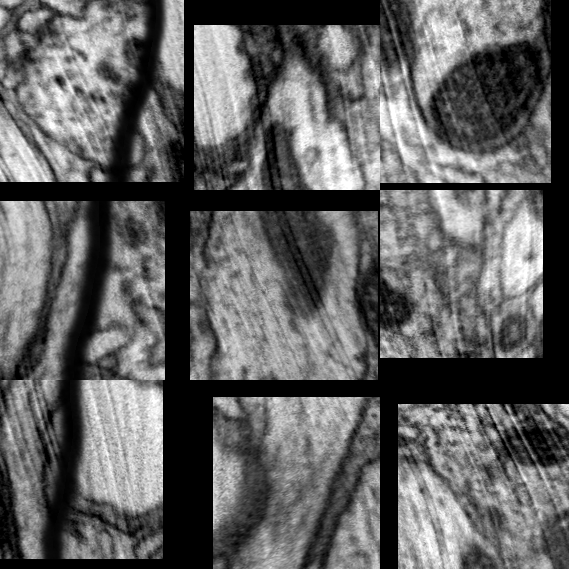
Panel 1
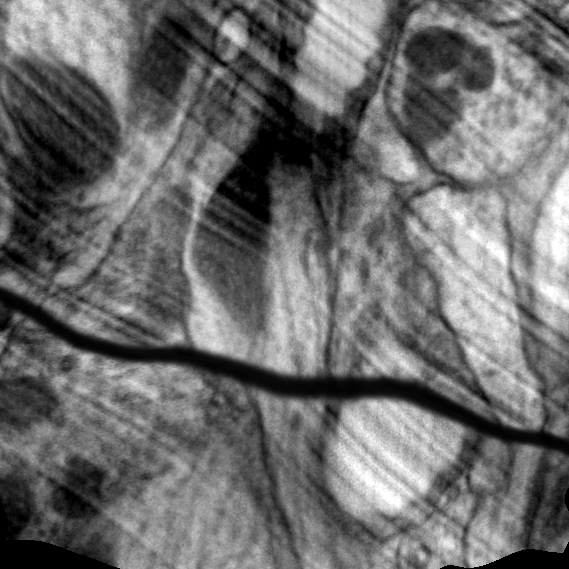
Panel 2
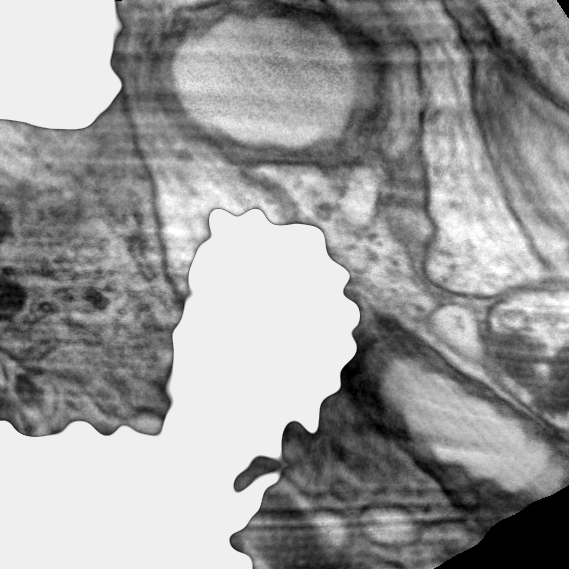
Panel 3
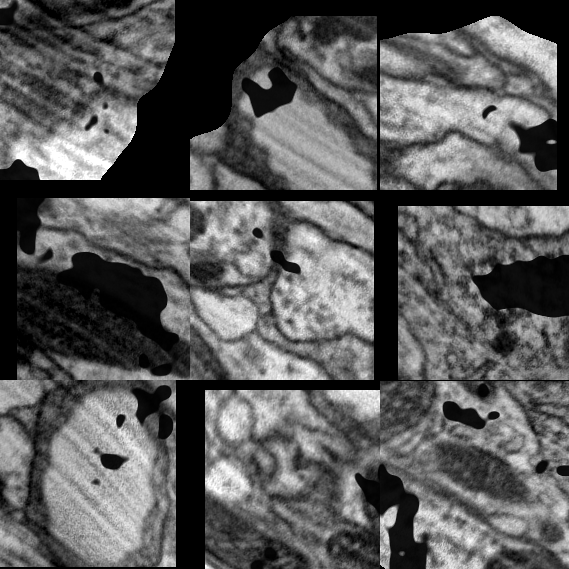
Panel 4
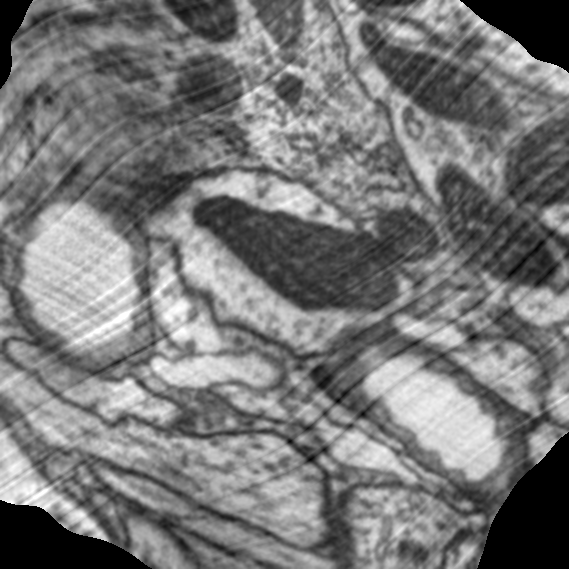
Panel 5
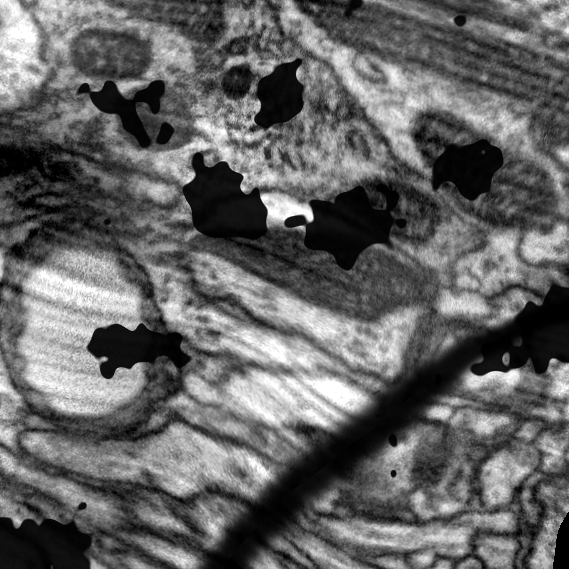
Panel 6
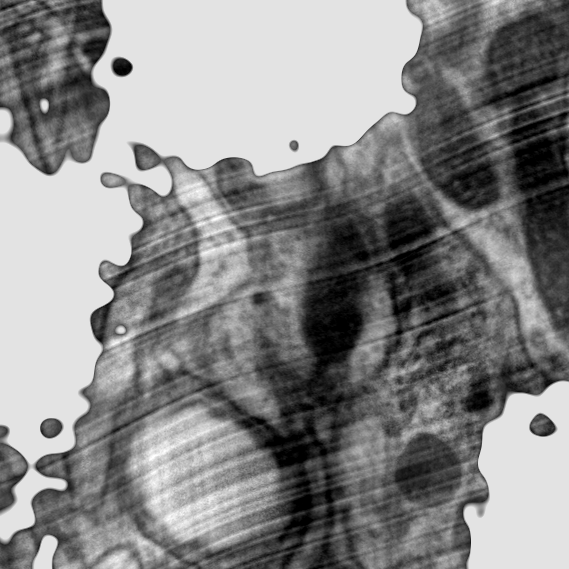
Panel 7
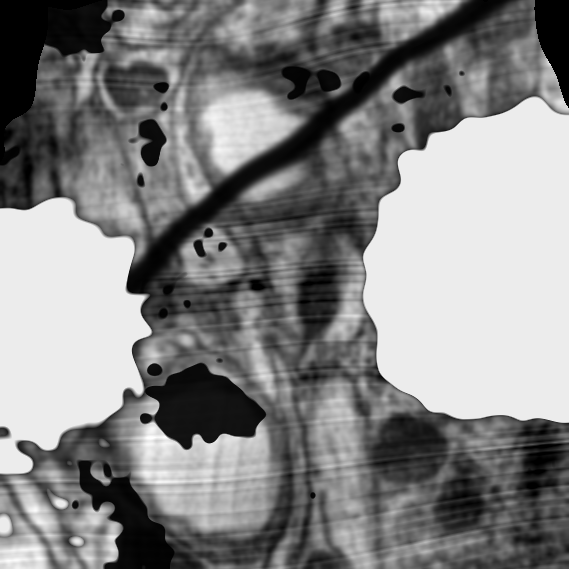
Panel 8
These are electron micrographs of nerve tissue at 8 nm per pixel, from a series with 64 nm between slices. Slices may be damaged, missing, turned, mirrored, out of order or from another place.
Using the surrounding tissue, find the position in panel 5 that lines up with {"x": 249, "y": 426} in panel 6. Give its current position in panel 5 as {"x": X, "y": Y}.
{"x": 180, "y": 387}

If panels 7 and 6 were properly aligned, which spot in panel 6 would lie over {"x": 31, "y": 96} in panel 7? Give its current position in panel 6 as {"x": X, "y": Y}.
{"x": 362, "y": 553}

